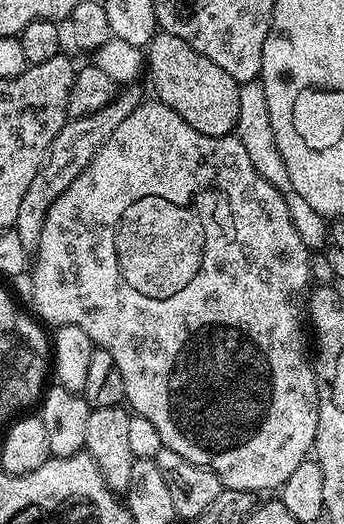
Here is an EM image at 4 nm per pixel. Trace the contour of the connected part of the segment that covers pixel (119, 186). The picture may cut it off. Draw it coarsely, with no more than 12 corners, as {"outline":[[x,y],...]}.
{"outline":[[143,101],[49,210],[46,324],[222,488],[310,458],[313,279],[236,134]]}

